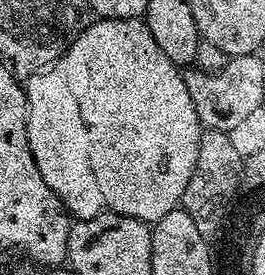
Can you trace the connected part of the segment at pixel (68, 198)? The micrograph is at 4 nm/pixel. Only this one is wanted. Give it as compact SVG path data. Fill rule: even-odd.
M104 18L92 22L70 43L69 48L56 61L51 62L45 70L29 75L25 79L26 131L30 141L30 151L36 160L36 168L40 168L40 176L44 176L44 184L48 184L48 188L52 188L52 192L56 192L58 199L62 201L63 206L75 219L85 220L94 218L97 214L109 212L123 214L129 218L153 224L160 221L164 216L168 216L168 212L175 210L181 203L184 188L188 188L188 180L192 180L192 172L200 152L200 140L204 127L196 114L192 96L188 96L188 88L182 79L183 71L172 60L168 60L168 56L164 56L164 52L160 52L160 47L156 45L156 40L152 40L152 32L148 32L146 23L142 18ZM134 114L136 114L136 122L140 122L140 124L136 124L136 126L140 126L140 128L136 128L136 140L140 138L140 142L142 142L144 126L146 126L146 146L142 146L138 142L134 146ZM158 160L168 162L168 176L172 174L170 178L176 180L176 186L170 180L166 182L166 186L158 186Z

